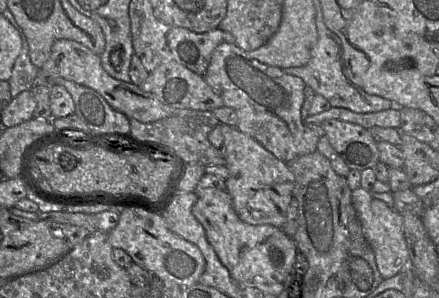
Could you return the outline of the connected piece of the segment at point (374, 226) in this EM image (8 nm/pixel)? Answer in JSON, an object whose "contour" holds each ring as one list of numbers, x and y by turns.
{"contour":[[362,187,351,192,352,203,362,225,364,236,375,253,378,270,383,279,396,276,409,266,409,249,403,232,403,217,382,200,374,198]]}

